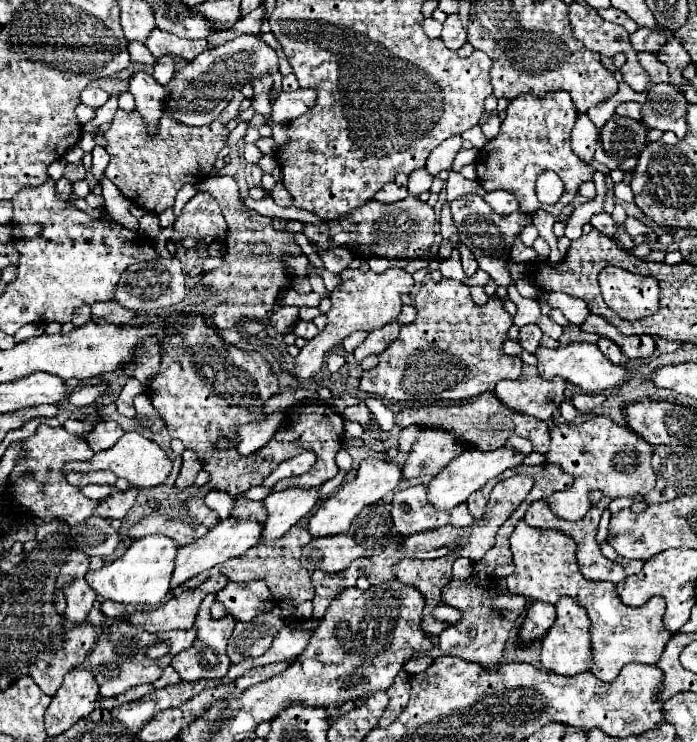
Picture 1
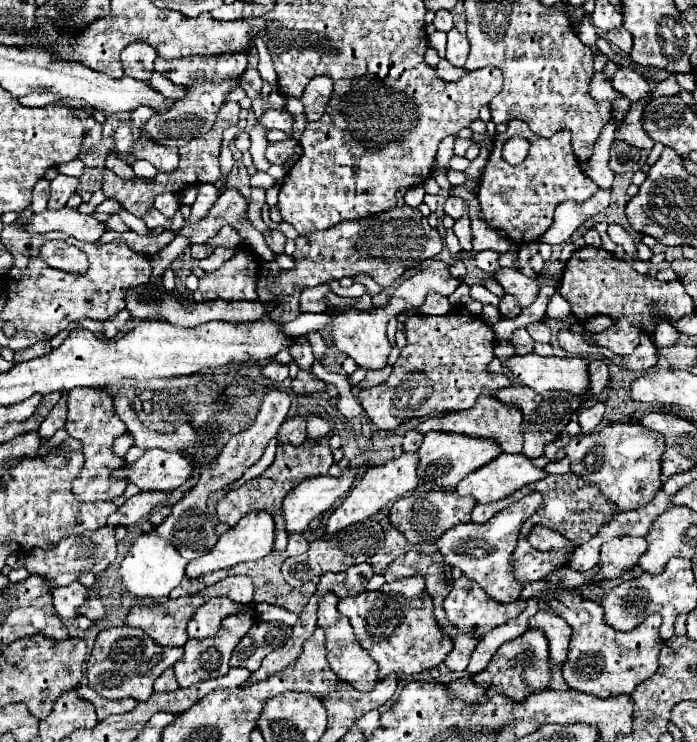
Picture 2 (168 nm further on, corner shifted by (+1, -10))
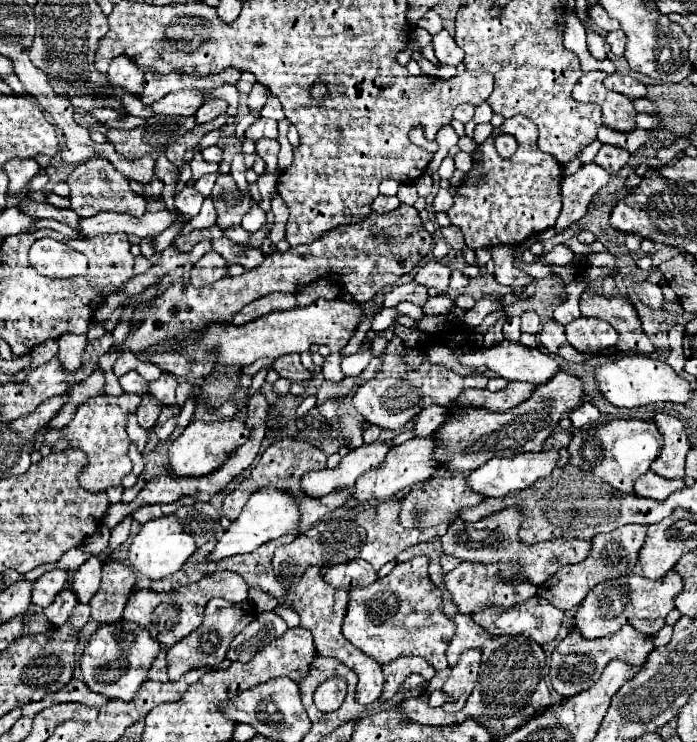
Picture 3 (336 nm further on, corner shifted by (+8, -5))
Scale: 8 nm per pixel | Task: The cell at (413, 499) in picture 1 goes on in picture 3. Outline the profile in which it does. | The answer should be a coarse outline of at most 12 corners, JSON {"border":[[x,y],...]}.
{"border":[[464,475],[432,477],[402,499],[402,527],[452,523],[484,501]]}

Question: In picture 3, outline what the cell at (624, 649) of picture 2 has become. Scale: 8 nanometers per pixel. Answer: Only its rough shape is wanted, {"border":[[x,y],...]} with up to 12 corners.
{"border":[[622,627],[586,641],[574,629],[550,655],[564,699],[592,687],[612,659],[640,667],[652,637]]}

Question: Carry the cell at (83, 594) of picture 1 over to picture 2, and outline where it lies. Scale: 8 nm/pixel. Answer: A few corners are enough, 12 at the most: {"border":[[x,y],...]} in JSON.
{"border":[[81,582],[53,590],[53,606],[61,620],[75,620],[89,600]]}

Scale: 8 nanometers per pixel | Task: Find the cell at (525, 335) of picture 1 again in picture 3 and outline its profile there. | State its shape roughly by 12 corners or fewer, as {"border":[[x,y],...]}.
{"border":[[508,317],[504,337],[518,341],[520,317]]}

